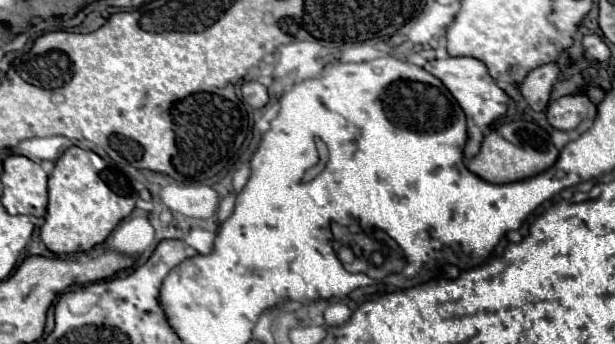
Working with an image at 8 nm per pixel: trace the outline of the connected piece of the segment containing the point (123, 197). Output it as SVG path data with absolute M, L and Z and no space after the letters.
M72 146L56 160L48 176L48 198L48 214L40 228L40 238L54 254L74 254L102 244L114 226L130 216L138 194L120 168L108 166L92 150Z

